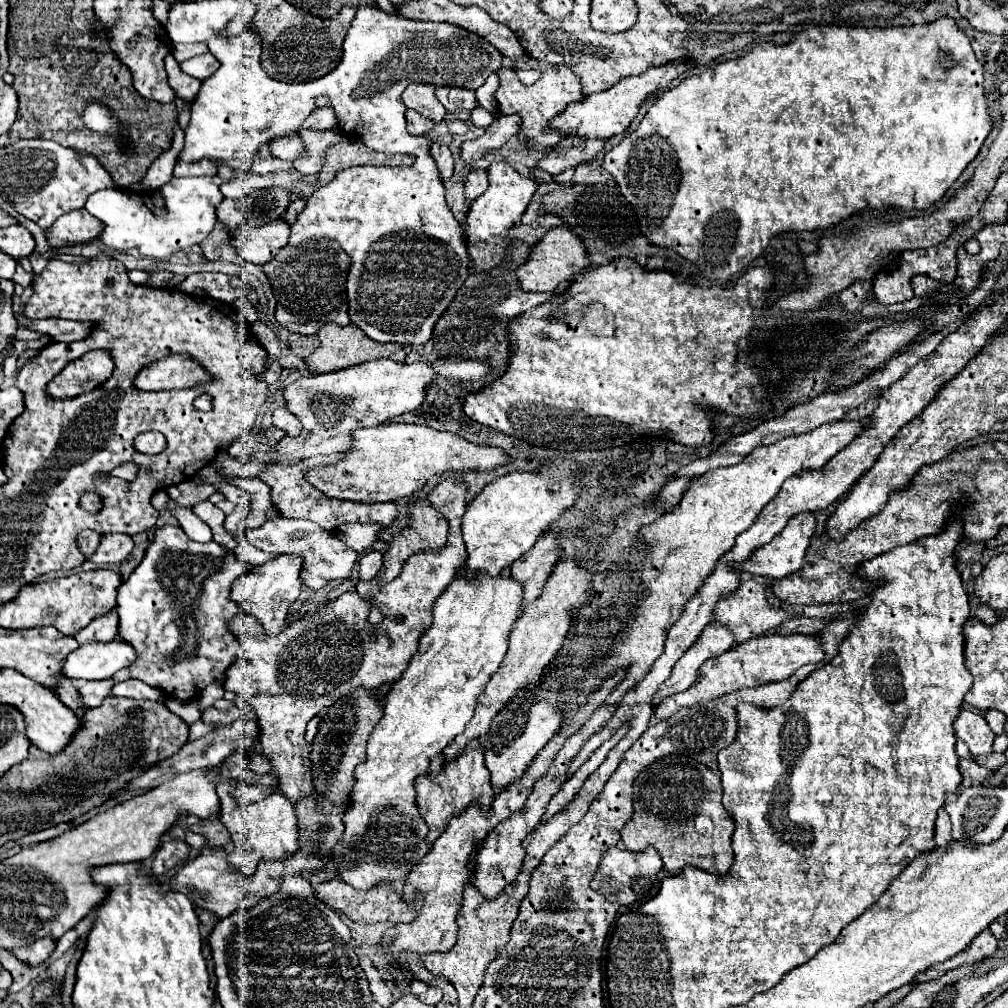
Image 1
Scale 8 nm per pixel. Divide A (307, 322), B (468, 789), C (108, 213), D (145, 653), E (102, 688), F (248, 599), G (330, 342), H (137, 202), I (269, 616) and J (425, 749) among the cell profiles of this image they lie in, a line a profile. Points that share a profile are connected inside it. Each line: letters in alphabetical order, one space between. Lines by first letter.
A
B
C H
D
E
F I
G
J

